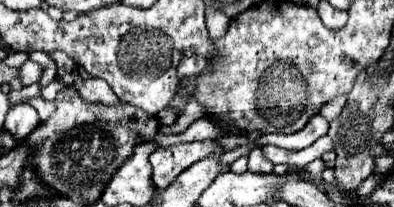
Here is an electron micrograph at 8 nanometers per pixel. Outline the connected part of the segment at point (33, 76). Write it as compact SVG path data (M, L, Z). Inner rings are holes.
M26 60L26 62L20 66L18 74L20 74L20 76L18 76L18 78L20 78L20 82L22 82L24 86L30 86L30 84L34 84L34 82L38 82L38 80L40 80L42 68L40 68L36 62Z

